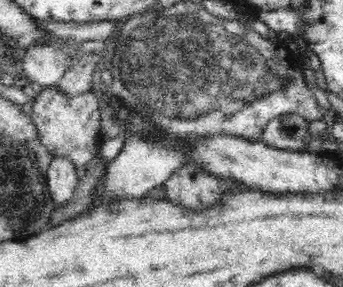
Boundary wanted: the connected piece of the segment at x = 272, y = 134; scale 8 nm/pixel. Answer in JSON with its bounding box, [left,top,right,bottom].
[261,113,313,150]

